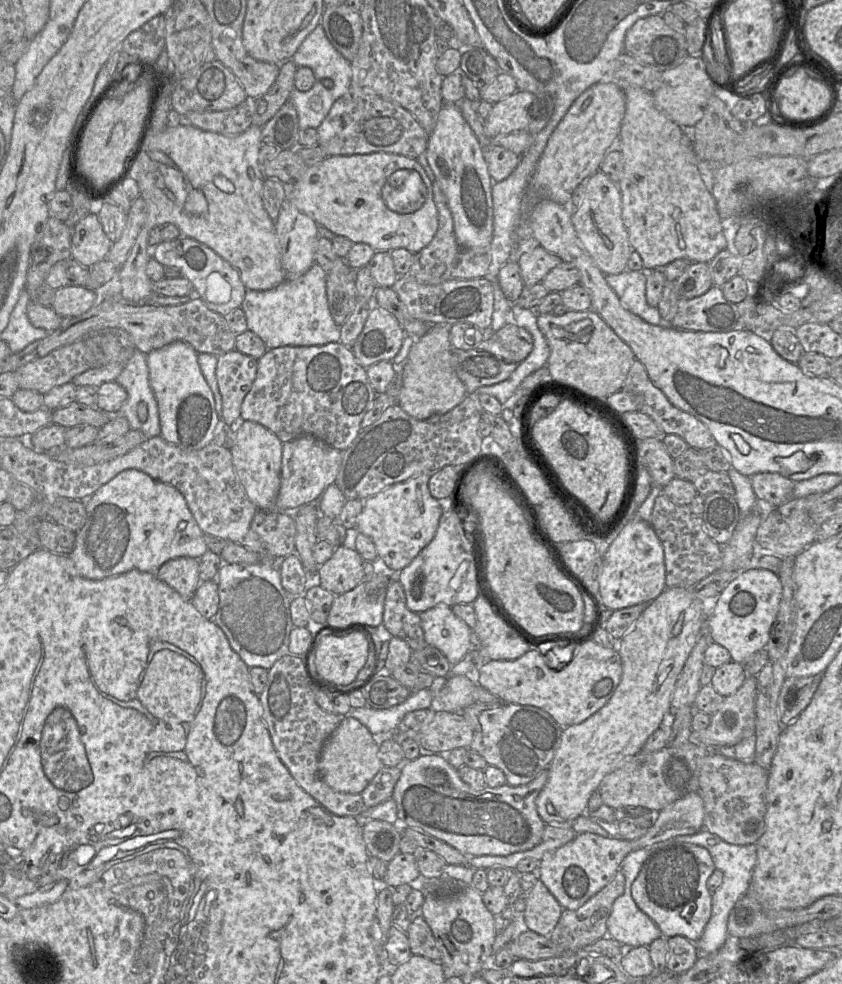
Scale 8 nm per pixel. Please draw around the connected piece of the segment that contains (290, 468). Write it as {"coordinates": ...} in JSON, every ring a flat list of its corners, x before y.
{"coordinates":[[304,435,284,443,281,483,274,510,294,512,307,504,318,504,324,491,335,484,341,462,341,451,311,435]]}

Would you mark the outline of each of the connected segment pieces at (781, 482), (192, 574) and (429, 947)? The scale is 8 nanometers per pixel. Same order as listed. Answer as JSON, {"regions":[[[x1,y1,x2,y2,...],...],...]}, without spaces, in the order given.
{"regions":[[[763,472,750,477,752,488,758,499,758,511,762,516,766,510,778,507,791,498,794,483,778,473]],[[187,556,173,558,165,562,155,574,182,598,192,599,200,584,199,560]],[[420,914,414,915,406,934,412,954,421,955,436,962,440,961,441,951,437,947,437,941]]]}

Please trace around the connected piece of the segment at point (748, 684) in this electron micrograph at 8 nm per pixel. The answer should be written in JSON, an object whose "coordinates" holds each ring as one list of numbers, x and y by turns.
{"coordinates":[[747,676,742,686,732,695,726,696,719,710,711,716,709,726,701,731,692,731,689,742,701,744,710,750,718,747,734,746,743,739,755,735,757,677]]}

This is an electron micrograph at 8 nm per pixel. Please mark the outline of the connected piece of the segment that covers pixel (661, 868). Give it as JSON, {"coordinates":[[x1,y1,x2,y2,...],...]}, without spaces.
{"coordinates":[[667,839,645,848,650,848,650,854,631,887,635,903,658,926,663,937,668,939,683,936,696,943,712,911,712,894,708,891,707,881,716,868,710,852,702,846,678,842,675,839]]}

